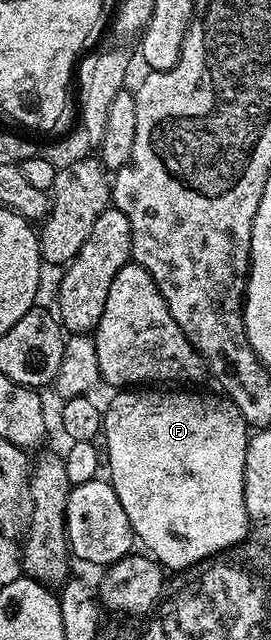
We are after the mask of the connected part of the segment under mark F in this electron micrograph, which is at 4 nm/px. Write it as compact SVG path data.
M152 387L137 388L135 391L116 391L108 401L108 409L102 413L102 442L106 450L106 473L112 482L114 491L118 495L118 503L126 511L126 519L130 519L133 534L145 545L147 552L156 558L168 571L183 571L196 566L208 557L214 557L231 549L238 542L243 541L250 532L250 518L246 509L246 495L244 494L244 468L246 467L247 445L250 436L248 421L238 411L233 401L227 396L215 397L212 393L155 393Z

